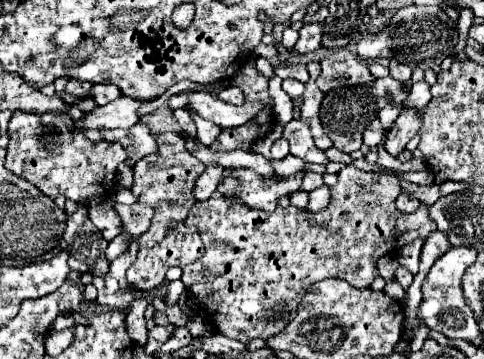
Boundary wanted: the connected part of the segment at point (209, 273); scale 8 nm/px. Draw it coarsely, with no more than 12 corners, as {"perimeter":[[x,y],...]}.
{"perimeter":[[338,172],[316,214],[220,192],[184,220],[180,280],[216,332],[268,340],[324,278],[436,230],[398,176]]}

